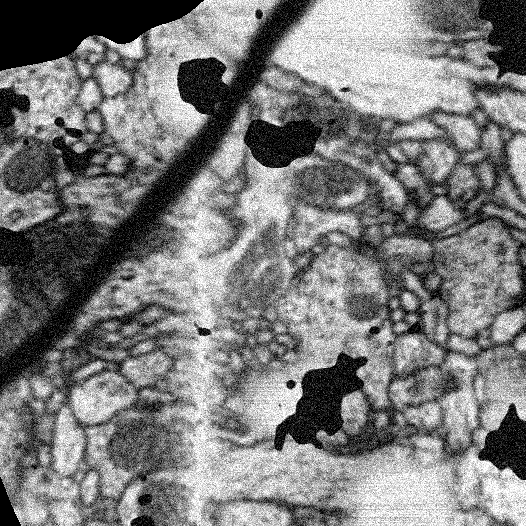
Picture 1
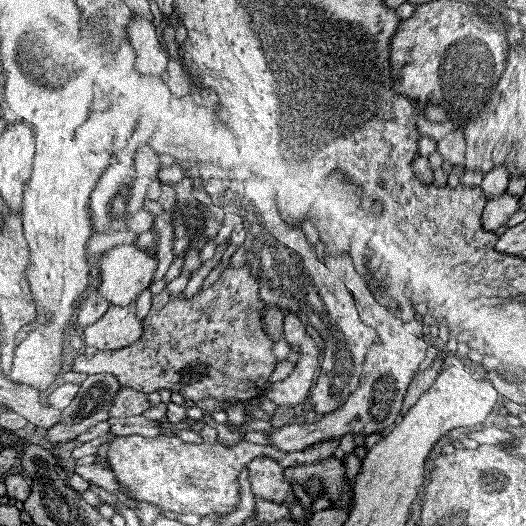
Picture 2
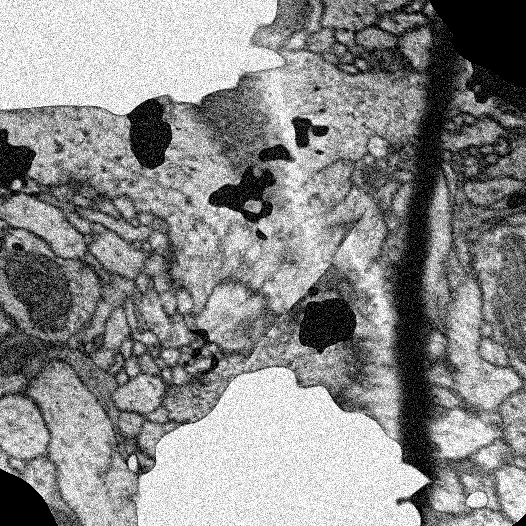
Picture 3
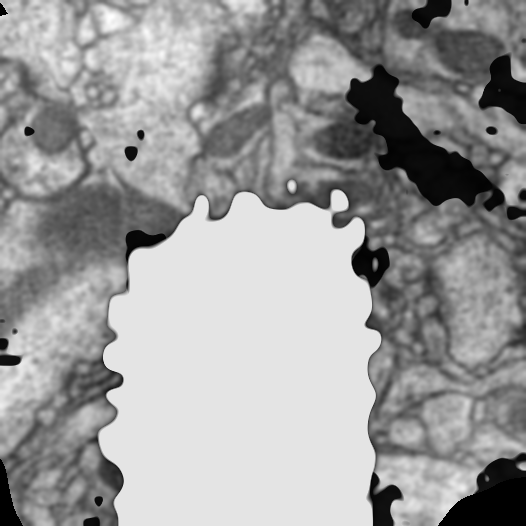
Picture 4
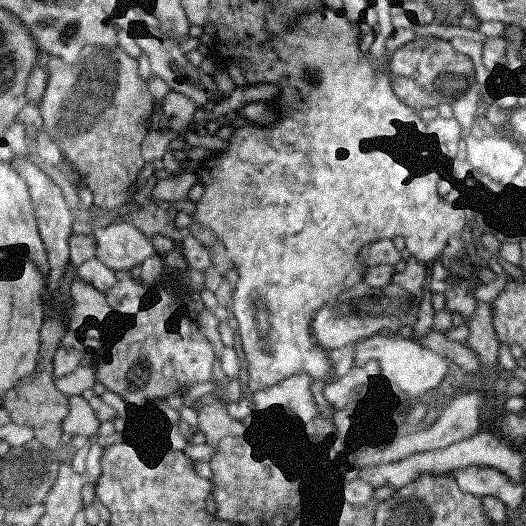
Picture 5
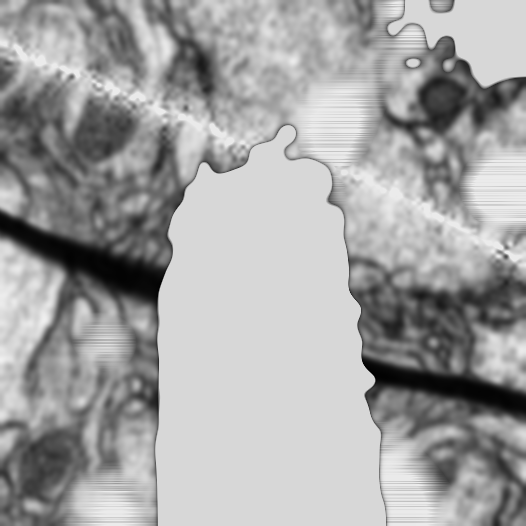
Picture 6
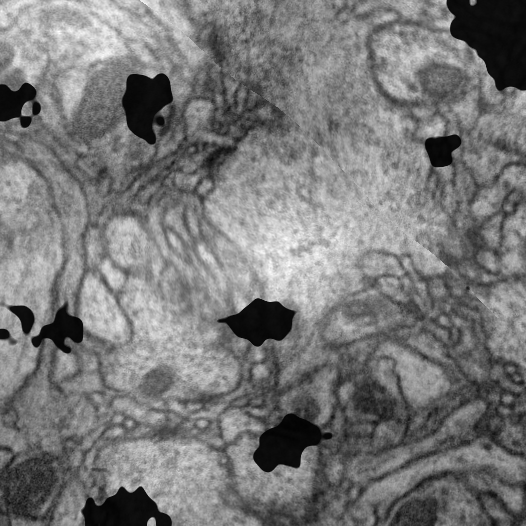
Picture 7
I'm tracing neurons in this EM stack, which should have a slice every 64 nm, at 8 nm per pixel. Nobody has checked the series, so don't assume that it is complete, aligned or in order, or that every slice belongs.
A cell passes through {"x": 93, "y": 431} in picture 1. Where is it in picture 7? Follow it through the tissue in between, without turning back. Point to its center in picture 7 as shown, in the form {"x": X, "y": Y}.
{"x": 116, "y": 108}

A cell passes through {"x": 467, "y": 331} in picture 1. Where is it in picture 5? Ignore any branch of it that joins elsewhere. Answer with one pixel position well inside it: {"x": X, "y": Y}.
{"x": 153, "y": 502}

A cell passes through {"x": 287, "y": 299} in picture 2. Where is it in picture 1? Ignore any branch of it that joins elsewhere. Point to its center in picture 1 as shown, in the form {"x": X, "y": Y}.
{"x": 261, "y": 268}

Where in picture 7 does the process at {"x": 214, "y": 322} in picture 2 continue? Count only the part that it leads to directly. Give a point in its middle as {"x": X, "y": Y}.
{"x": 178, "y": 361}

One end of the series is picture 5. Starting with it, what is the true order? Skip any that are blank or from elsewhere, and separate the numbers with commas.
5, 7, 6, 3, 4, 1, 2

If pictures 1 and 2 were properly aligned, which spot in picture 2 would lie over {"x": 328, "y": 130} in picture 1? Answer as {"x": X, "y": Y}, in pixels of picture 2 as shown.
{"x": 372, "y": 411}

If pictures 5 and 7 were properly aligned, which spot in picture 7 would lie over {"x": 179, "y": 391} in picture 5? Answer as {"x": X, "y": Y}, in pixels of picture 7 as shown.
{"x": 199, "y": 398}

